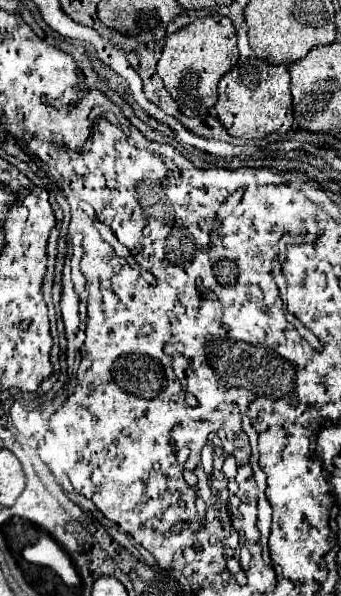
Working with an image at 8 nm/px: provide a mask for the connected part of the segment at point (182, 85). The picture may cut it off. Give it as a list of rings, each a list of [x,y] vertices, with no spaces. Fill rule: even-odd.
[[[228,17],[194,19],[194,23],[166,37],[166,45],[158,59],[156,71],[164,81],[170,97],[178,103],[180,113],[188,117],[206,115],[216,103],[216,85],[238,61],[236,29]]]

